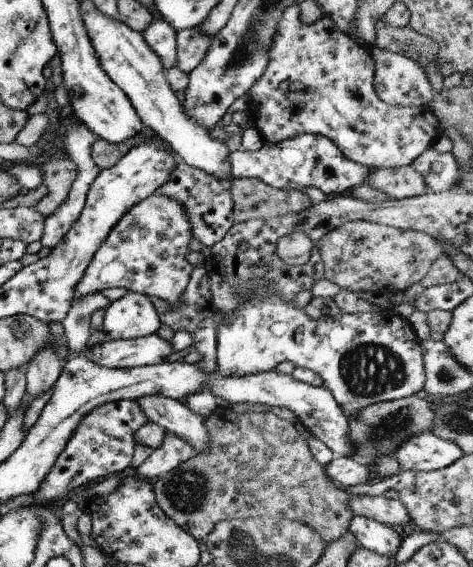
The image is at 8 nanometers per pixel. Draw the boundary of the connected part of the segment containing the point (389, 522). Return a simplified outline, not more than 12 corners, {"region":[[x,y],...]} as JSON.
{"region":[[353,495],[352,516],[385,526],[411,522],[401,501]]}

